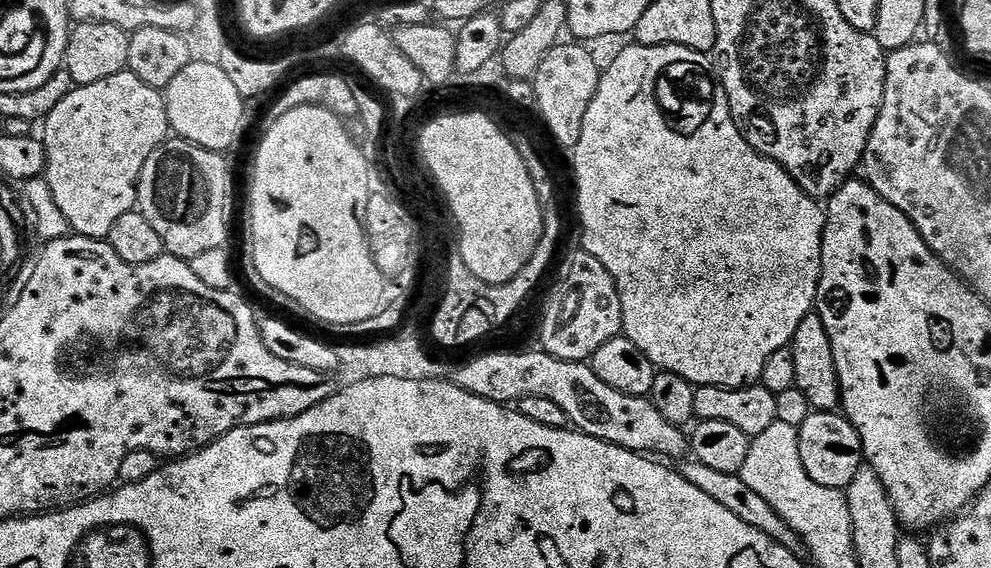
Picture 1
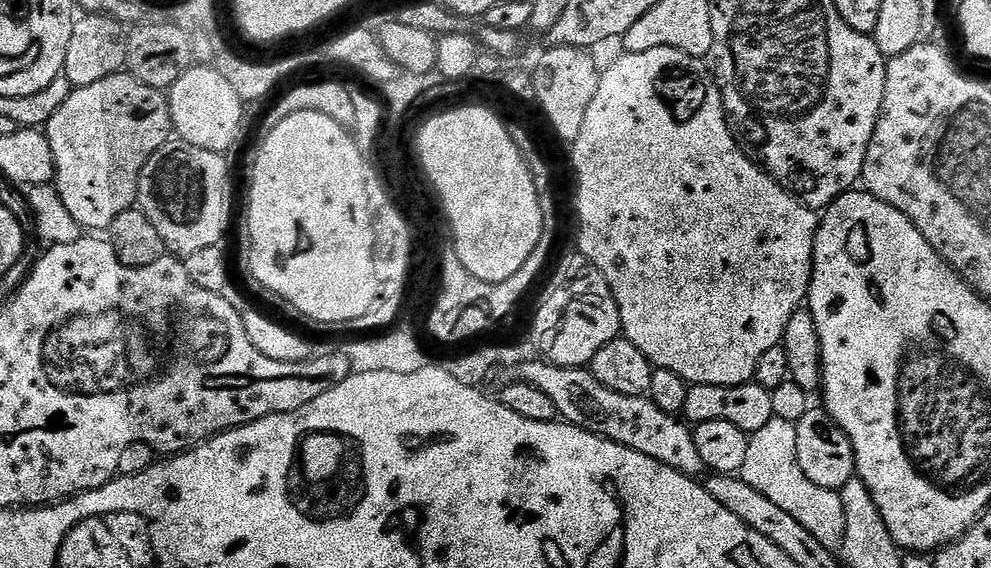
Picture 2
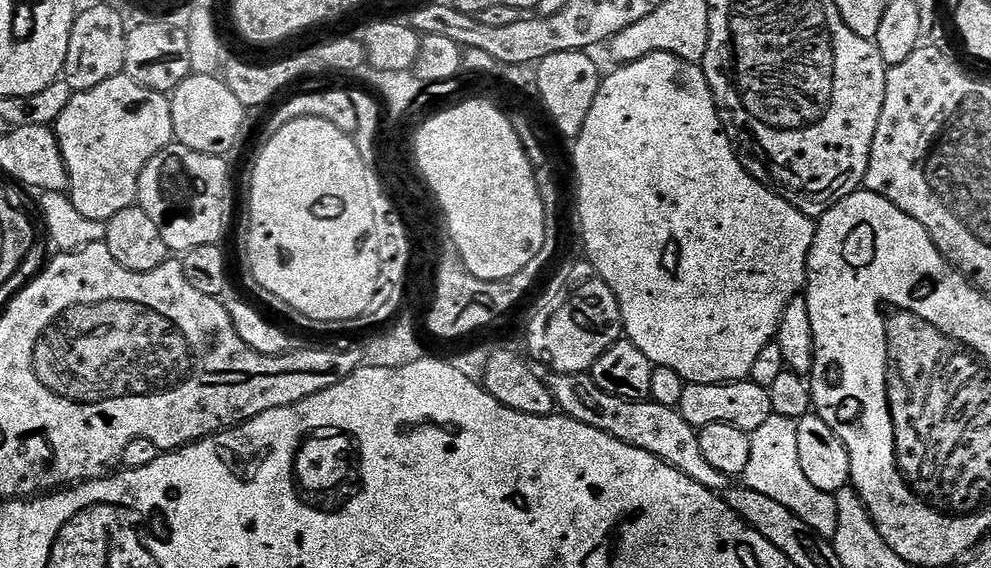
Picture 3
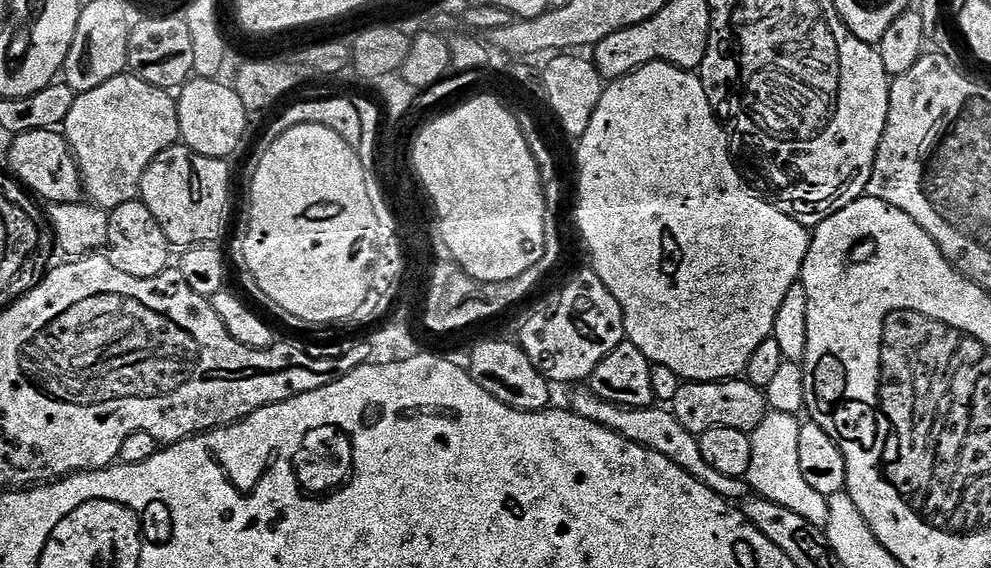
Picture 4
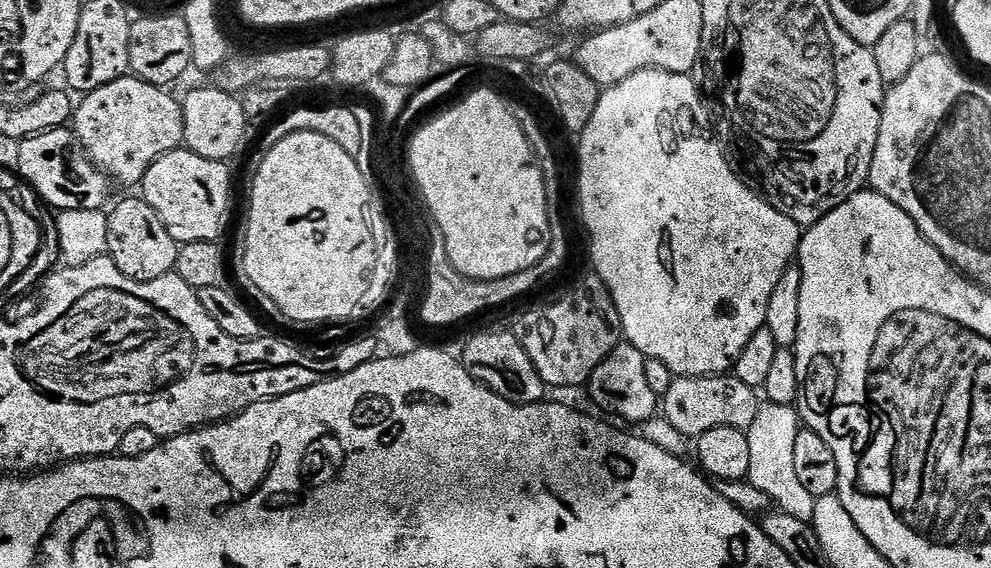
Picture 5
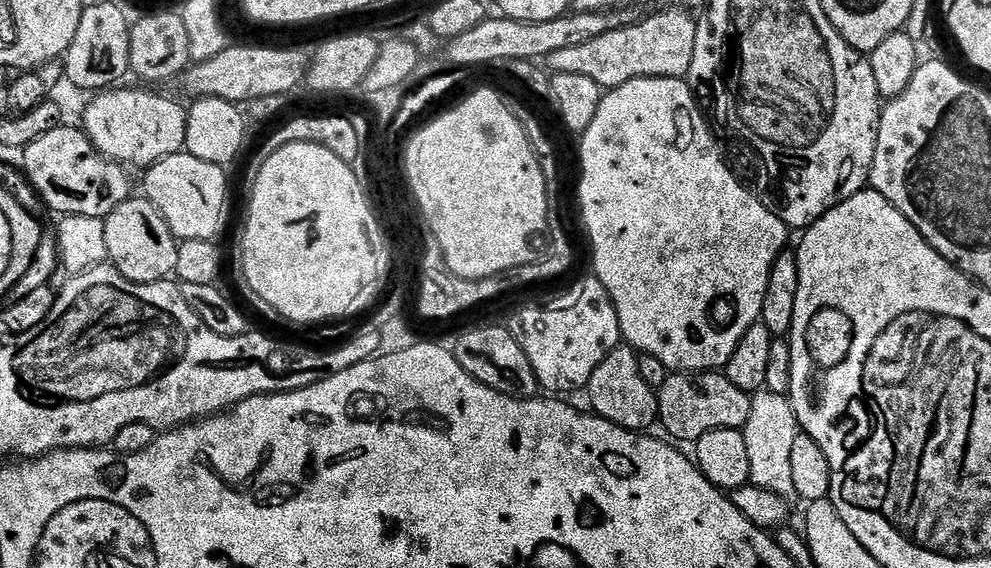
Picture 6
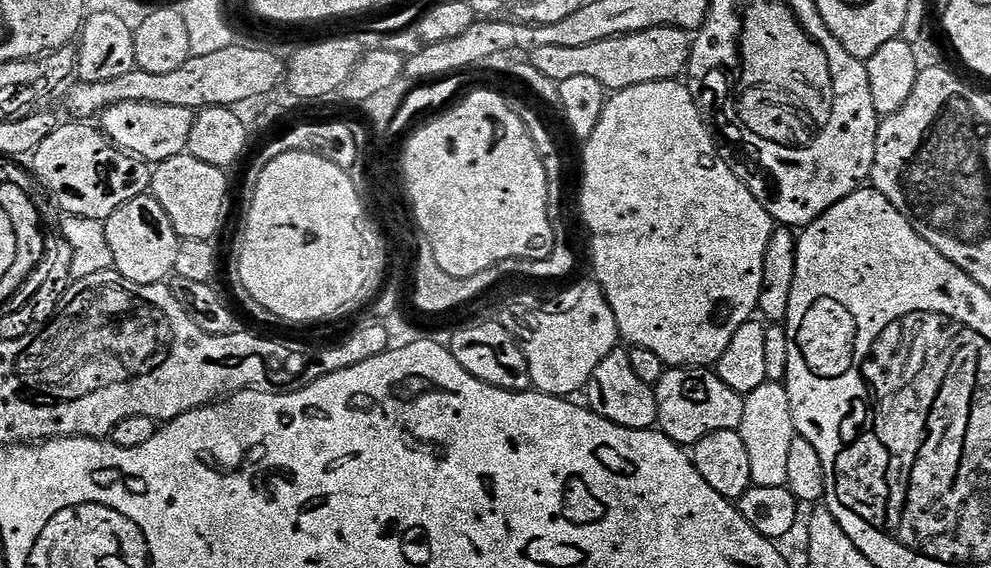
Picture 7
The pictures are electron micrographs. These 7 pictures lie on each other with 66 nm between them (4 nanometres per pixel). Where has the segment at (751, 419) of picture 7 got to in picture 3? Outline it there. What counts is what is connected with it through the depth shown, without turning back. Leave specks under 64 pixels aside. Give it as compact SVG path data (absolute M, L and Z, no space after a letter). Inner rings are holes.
M773 414L750 435L750 462L746 462L746 470L742 477L743 487L758 490L758 494L766 494L766 498L774 498L774 502L798 514L798 518L802 518L802 522L806 522L806 526L810 526L810 530L814 530L820 536L835 536L838 530L836 497L833 493L818 490L818 486L812 485L810 478L806 478L802 462L798 462L796 421Z

